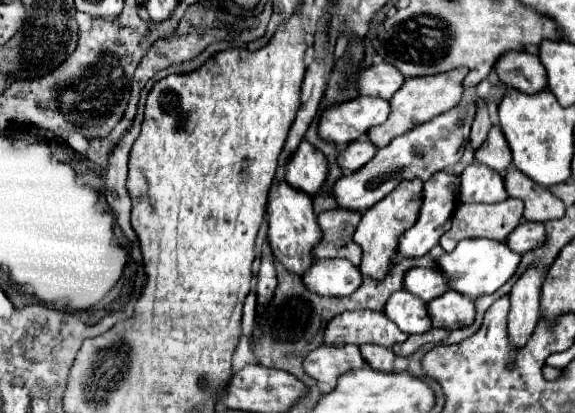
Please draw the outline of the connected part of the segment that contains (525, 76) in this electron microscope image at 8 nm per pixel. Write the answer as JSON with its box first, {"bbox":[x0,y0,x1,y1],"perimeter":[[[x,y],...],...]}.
{"bbox":[494,51,546,93],"perimeter":[[[530,51],[504,53],[496,61],[494,71],[504,85],[520,89],[524,93],[536,93],[546,87],[546,69]]]}

